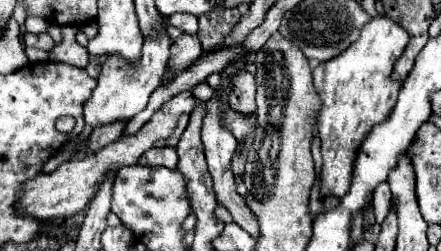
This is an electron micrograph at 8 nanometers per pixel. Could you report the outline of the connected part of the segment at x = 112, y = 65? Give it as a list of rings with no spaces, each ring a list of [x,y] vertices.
[[[162,18],[162,20],[164,20],[164,32],[160,32],[160,36],[156,36],[156,40],[144,40],[142,56],[136,62],[136,68],[132,68],[132,64],[128,64],[128,60],[120,60],[120,56],[108,56],[104,60],[102,72],[98,76],[98,86],[92,92],[92,98],[84,106],[84,120],[88,126],[96,128],[102,124],[110,124],[114,120],[130,120],[132,116],[142,112],[142,108],[148,104],[150,94],[162,84],[162,78],[168,68],[170,46],[174,42],[166,32],[166,28],[168,28],[166,18]]]

